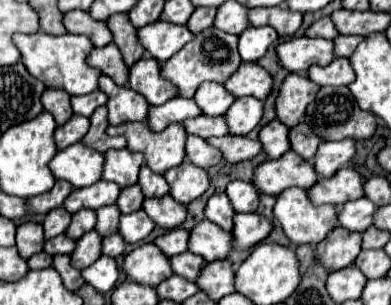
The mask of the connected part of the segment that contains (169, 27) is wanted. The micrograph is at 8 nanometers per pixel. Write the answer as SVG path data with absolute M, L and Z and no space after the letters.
M154 21L146 27L140 27L140 43L144 49L158 59L160 63L168 61L172 55L176 55L188 41L192 41L194 33L188 31L186 25L174 25L174 23L164 23Z

